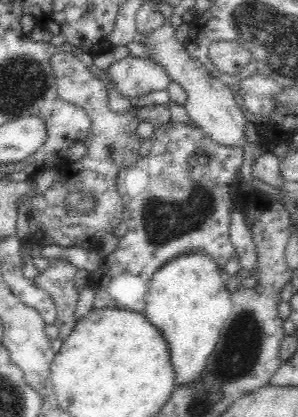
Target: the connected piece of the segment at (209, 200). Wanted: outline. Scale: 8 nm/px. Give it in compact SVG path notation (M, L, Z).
M169 121L167 124L158 125L155 127L153 136L151 138L152 146L148 155L145 157L140 157L132 166L124 167L120 170L117 178L117 191L123 200L123 221L127 224L128 231L120 239L120 243L116 250L102 258L100 261L100 266L94 272L89 272L87 286L94 289L94 309L117 309L117 310L130 310L133 312L143 313L145 310L146 302L145 298L148 294L150 280L152 276L156 273L156 270L160 270L164 264L168 264L168 261L180 254L190 254L190 252L204 252L208 254L208 257L216 261L216 265L220 268L221 278L223 281L228 281L231 276L223 270L227 262L230 262L232 258L239 258L236 248L233 246L231 239L229 238L229 226L231 223L231 210L236 205L236 196L238 196L237 186L240 181L238 179L238 174L240 169L238 166L242 166L242 160L244 160L244 151L239 148L228 148L218 144L216 141L212 140L204 131L195 123L180 123L175 121Z

